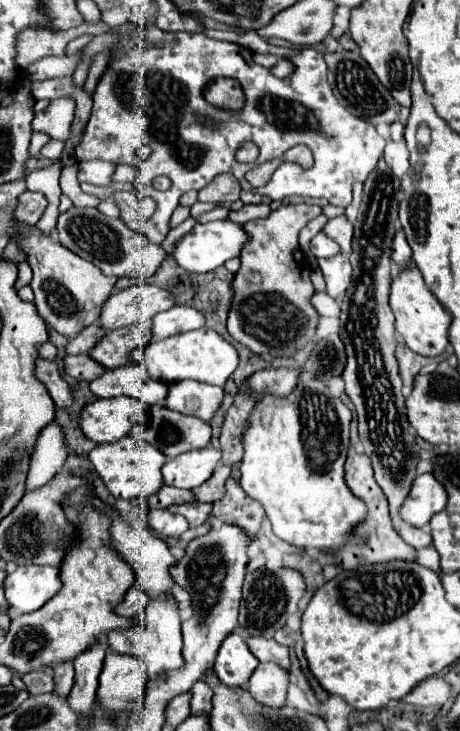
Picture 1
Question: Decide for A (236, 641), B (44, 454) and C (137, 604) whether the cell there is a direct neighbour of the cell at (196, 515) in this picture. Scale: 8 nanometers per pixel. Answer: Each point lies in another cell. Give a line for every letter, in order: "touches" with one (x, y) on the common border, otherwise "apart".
A: apart
B: apart
C: apart

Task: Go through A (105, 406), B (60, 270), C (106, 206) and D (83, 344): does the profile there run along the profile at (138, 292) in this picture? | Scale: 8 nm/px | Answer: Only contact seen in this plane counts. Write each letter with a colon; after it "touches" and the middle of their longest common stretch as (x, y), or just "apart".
A: apart
B: touches (102, 304)
C: apart
D: touches (102, 326)

